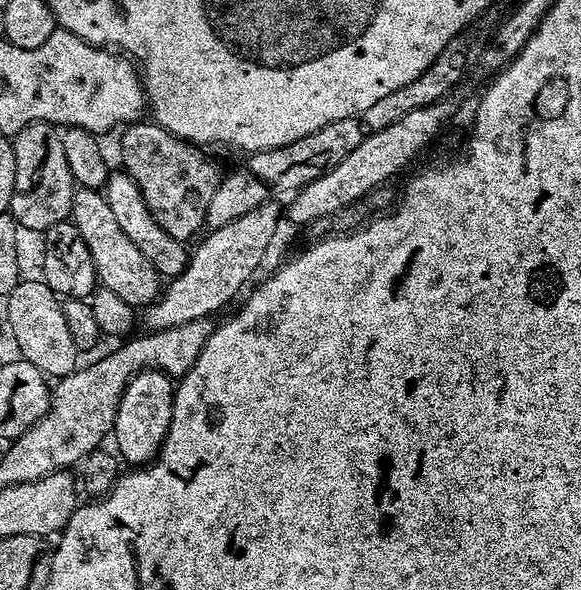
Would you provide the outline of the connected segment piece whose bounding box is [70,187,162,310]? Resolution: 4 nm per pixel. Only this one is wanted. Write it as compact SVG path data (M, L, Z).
M77 187L72 195L71 223L80 231L82 242L86 242L86 250L90 250L90 258L94 262L96 279L106 290L114 290L122 302L131 308L143 310L161 295L162 277L156 267L126 238L126 230L118 226L118 218L114 218L114 210L110 210L110 202L103 191L95 188Z

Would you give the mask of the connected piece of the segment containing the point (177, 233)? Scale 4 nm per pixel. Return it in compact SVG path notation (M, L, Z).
M137 122L127 125L120 136L120 156L124 159L123 171L127 172L129 178L136 183L140 191L140 198L144 201L144 207L148 209L148 215L152 221L170 234L170 238L181 242L188 242L188 239L195 234L199 228L205 227L204 215L206 206L214 194L214 190L220 185L221 173L216 173L216 168L204 157L205 149L195 144L189 144L186 140L179 140L172 132L167 132L158 123Z

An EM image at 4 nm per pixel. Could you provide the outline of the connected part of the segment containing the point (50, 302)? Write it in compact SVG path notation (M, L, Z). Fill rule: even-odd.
M24 278L21 279L18 286L14 286L14 290L8 295L8 300L9 306L6 309L8 326L6 328L11 336L18 340L23 359L28 360L34 366L38 366L38 370L42 370L44 375L49 378L63 378L69 376L71 372L77 371L76 356L78 357L78 350L74 346L74 338L70 338L70 329L66 327L63 303L52 288L45 284L43 279L28 280L28 278Z

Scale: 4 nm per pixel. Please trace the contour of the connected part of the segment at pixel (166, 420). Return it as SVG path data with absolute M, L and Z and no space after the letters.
M148 368L132 377L120 396L112 432L118 442L119 459L128 466L143 466L155 461L172 421L174 380L157 368Z

